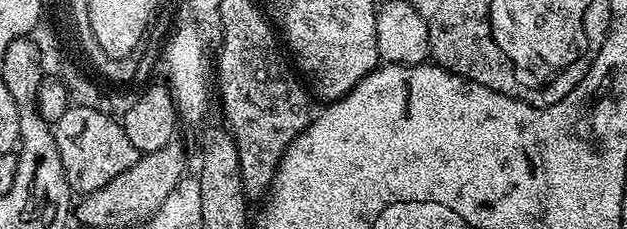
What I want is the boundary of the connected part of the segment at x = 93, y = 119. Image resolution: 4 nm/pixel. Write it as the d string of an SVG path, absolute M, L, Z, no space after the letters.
M72 104L61 119L53 122L53 130L67 181L79 195L105 187L105 183L109 183L109 179L117 179L121 171L129 171L141 155L137 147L129 143L129 135L125 135L122 124L114 116L89 107Z

